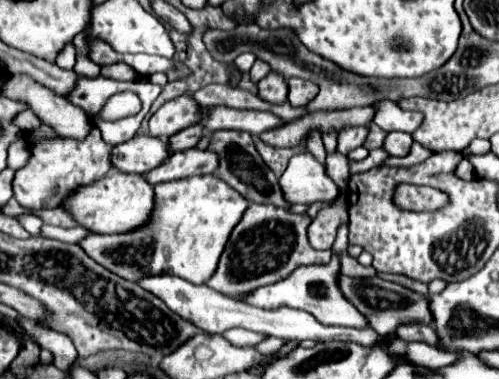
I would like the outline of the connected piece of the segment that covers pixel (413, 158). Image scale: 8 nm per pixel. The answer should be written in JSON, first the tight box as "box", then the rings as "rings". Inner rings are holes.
{"box":[383,141,432,167],"rings":[[[414,141],[412,149],[410,149],[410,153],[406,157],[389,157],[384,161],[383,165],[388,165],[389,167],[412,167],[412,165],[416,165],[420,161],[426,161],[430,155],[432,155],[430,149],[426,149],[426,147],[422,147],[420,143]]]}

